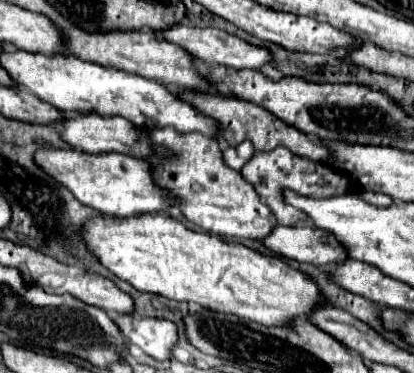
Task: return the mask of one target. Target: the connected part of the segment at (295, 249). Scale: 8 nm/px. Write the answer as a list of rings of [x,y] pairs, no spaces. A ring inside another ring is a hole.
[[[277,225],[269,237],[261,239],[261,243],[275,255],[313,265],[333,265],[347,259],[345,249],[333,235],[311,225]]]

